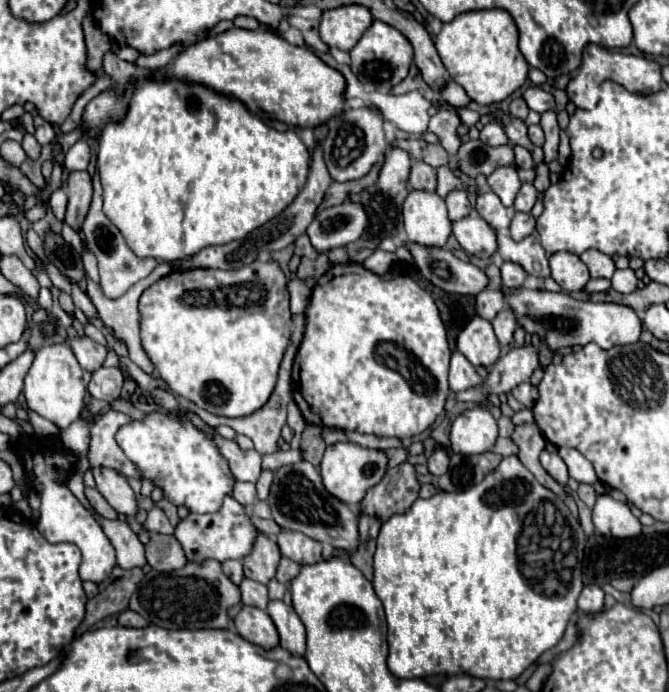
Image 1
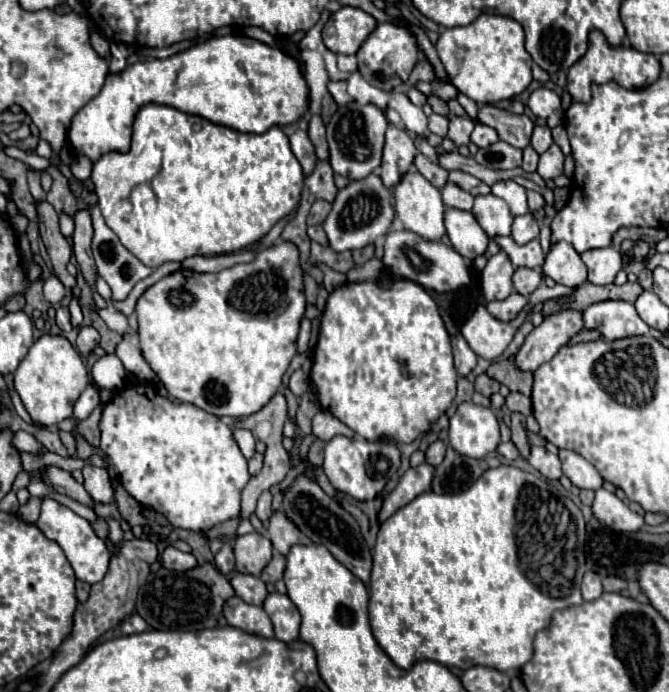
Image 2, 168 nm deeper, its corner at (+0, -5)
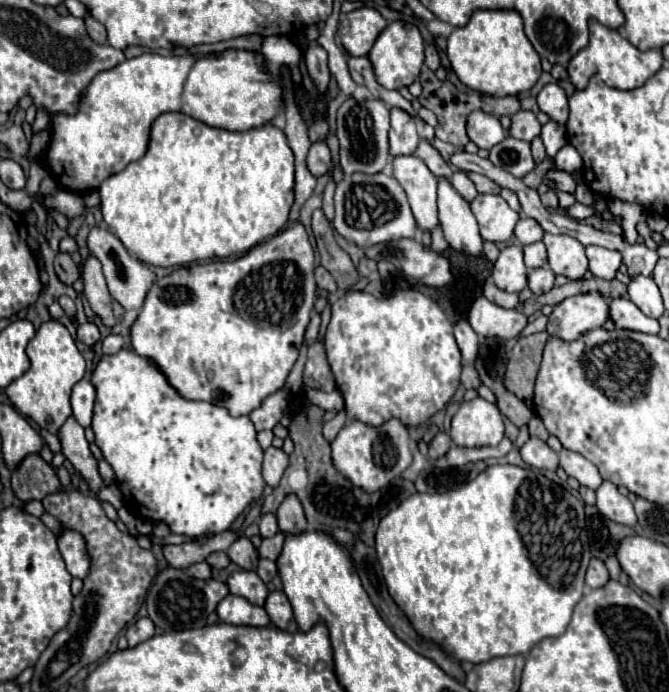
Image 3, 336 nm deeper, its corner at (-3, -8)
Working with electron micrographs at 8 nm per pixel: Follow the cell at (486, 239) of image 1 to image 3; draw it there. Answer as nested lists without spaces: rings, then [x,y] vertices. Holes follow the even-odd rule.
[[[438,181],[438,215],[450,247],[466,255],[482,255],[484,239],[480,237],[470,205],[452,189],[450,181]]]

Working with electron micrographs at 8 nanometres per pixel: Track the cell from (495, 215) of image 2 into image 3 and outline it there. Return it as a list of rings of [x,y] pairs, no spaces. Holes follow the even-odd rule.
[[[478,195],[472,201],[472,213],[480,225],[482,239],[492,243],[508,241],[520,219],[520,215],[510,209],[500,195]]]

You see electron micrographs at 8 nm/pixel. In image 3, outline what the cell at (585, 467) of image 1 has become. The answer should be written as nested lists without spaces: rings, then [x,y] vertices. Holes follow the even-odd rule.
[[[562,449],[560,451],[560,467],[574,479],[580,481],[580,485],[590,487],[590,489],[598,489],[602,485],[602,477],[598,473],[598,467],[588,461],[586,457],[582,457],[580,453]]]

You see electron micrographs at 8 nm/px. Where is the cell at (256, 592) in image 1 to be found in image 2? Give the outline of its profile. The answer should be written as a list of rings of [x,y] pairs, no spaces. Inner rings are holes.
[[[235,574],[231,578],[231,586],[235,590],[235,594],[249,602],[249,604],[255,604],[255,606],[261,606],[265,596],[267,596],[267,588],[265,588],[265,582],[257,576],[251,576],[251,574]]]

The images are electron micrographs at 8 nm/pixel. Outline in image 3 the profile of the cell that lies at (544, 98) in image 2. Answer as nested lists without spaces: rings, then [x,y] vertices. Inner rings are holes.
[[[550,83],[538,93],[536,99],[538,99],[540,111],[544,111],[558,125],[566,125],[566,121],[568,121],[568,99],[566,99],[562,87],[558,87],[556,83]]]

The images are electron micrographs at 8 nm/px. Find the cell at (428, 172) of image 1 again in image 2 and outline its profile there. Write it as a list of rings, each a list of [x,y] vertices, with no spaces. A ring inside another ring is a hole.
[[[421,152],[415,156],[415,168],[417,168],[433,186],[437,186],[437,188],[443,188],[443,186],[445,186],[449,172],[447,172],[445,168],[441,168],[439,164],[431,162],[429,158],[425,158]]]

